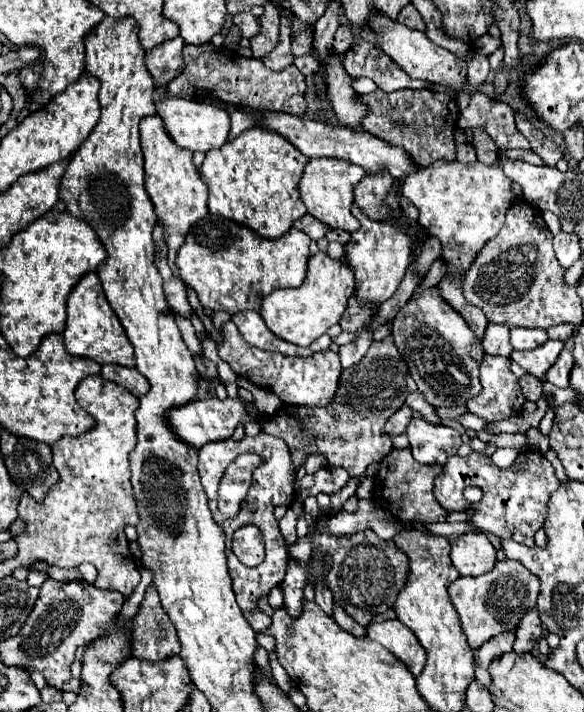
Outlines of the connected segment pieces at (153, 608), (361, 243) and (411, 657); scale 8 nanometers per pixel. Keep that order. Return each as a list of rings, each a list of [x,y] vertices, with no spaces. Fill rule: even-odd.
[[[149,585],[133,621],[133,657],[161,661],[177,655],[177,651],[179,643],[173,623],[169,623],[169,617],[157,599],[157,591]]]
[[[353,205],[353,215],[359,219],[361,227],[351,233],[347,243],[347,259],[355,271],[355,299],[361,305],[381,305],[399,287],[411,259],[411,239],[407,233],[399,231],[387,221],[371,221]]]
[[[383,621],[373,623],[367,629],[367,637],[381,643],[385,649],[389,649],[399,661],[407,665],[407,669],[413,673],[413,677],[419,677],[425,667],[425,649],[417,641],[411,629],[407,629],[401,621]]]

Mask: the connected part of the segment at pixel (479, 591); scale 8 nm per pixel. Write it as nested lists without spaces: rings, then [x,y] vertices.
[[[497,561],[495,567],[479,577],[459,577],[449,585],[449,599],[453,607],[459,611],[463,631],[469,633],[469,645],[479,647],[489,637],[505,631],[515,629],[521,615],[529,611],[529,607],[537,605],[539,595],[537,575],[527,571],[519,561]]]

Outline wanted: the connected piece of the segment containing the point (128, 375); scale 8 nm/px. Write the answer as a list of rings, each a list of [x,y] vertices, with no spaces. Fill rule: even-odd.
[[[103,365],[101,369],[101,375],[107,379],[107,381],[113,381],[117,385],[123,385],[127,387],[135,397],[141,397],[149,391],[149,381],[133,367],[121,367],[121,365]]]

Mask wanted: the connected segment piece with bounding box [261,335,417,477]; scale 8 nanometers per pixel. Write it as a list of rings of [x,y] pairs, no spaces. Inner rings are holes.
[[[387,335],[381,341],[373,341],[365,357],[353,365],[349,371],[341,373],[341,383],[337,389],[337,399],[333,407],[293,407],[287,415],[273,415],[261,421],[261,429],[275,437],[281,437],[297,467],[305,463],[307,455],[321,453],[331,465],[347,469],[351,477],[361,477],[365,469],[381,461],[391,449],[391,437],[383,433],[385,421],[405,405],[409,393],[417,391],[415,381],[409,377],[407,363],[399,355],[393,335]],[[313,443],[313,445],[311,445]]]

